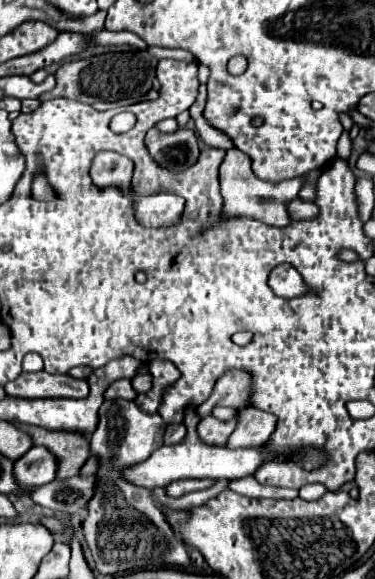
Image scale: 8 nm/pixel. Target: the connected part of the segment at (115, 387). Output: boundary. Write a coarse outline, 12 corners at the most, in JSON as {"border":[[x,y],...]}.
{"border":[[119,379],[109,385],[105,399],[135,399],[131,379]]}

